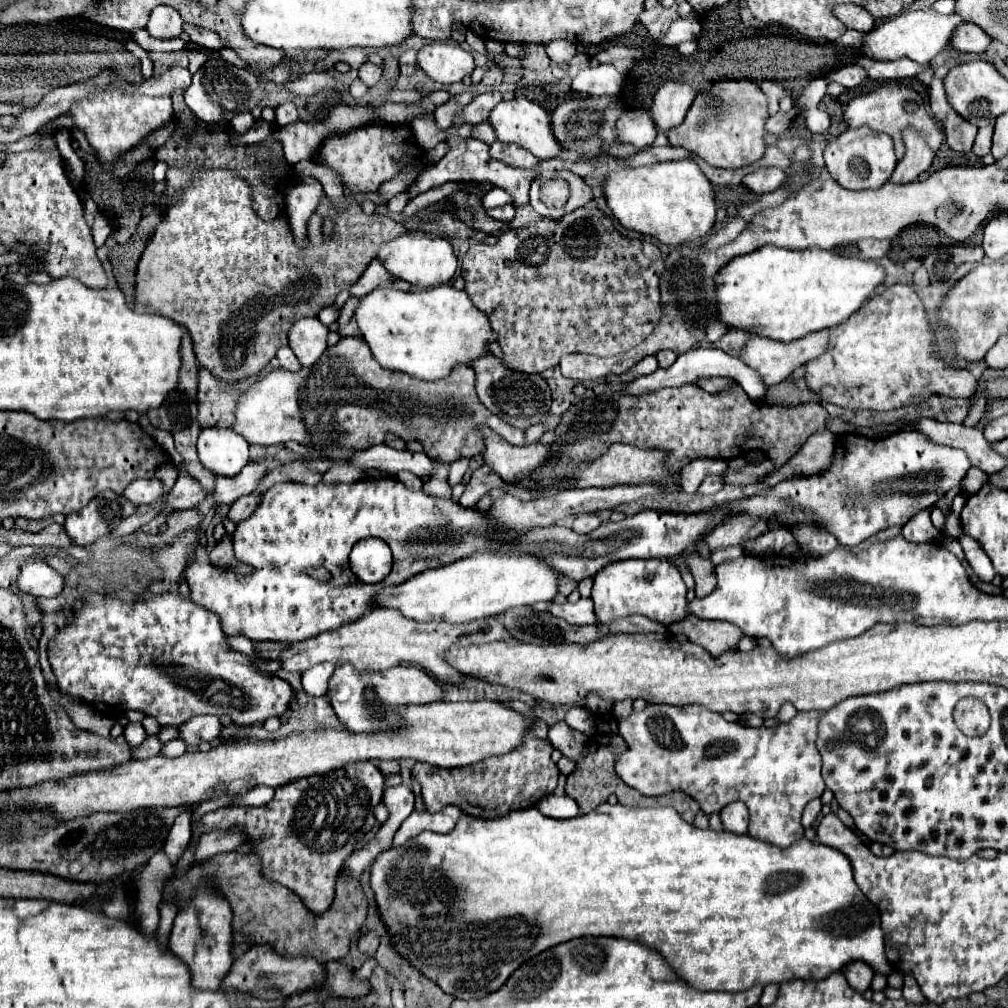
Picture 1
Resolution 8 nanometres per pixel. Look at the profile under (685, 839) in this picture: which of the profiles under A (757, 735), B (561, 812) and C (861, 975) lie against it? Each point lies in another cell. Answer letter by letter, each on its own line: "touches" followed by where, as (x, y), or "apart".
A: touches (772, 843)
B: touches (554, 817)
C: touches (861, 961)

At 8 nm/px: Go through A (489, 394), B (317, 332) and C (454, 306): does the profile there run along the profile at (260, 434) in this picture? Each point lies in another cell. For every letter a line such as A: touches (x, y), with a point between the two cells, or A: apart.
A: touches (487, 407)
B: touches (317, 360)
C: touches (403, 372)

